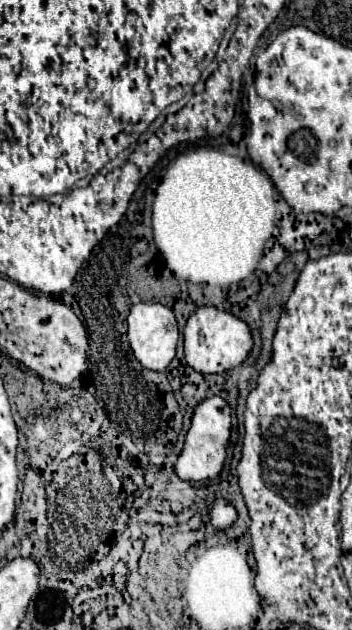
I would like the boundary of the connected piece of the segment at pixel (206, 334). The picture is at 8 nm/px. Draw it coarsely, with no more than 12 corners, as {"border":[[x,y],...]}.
{"border":[[215,307],[187,319],[185,359],[203,375],[239,367],[255,345],[245,321]]}

